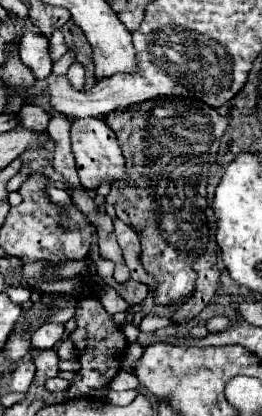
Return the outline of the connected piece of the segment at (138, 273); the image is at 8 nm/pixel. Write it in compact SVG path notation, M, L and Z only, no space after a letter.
M106 204L106 214L108 214L108 216L112 218L112 222L114 222L114 234L116 234L116 240L118 240L118 244L120 244L120 248L122 248L124 262L126 262L130 274L132 274L132 280L142 282L142 284L146 284L148 288L154 286L152 276L146 274L146 270L142 268L142 262L140 262L141 248L138 234L136 234L128 224L124 224L124 222L116 216L114 206Z

